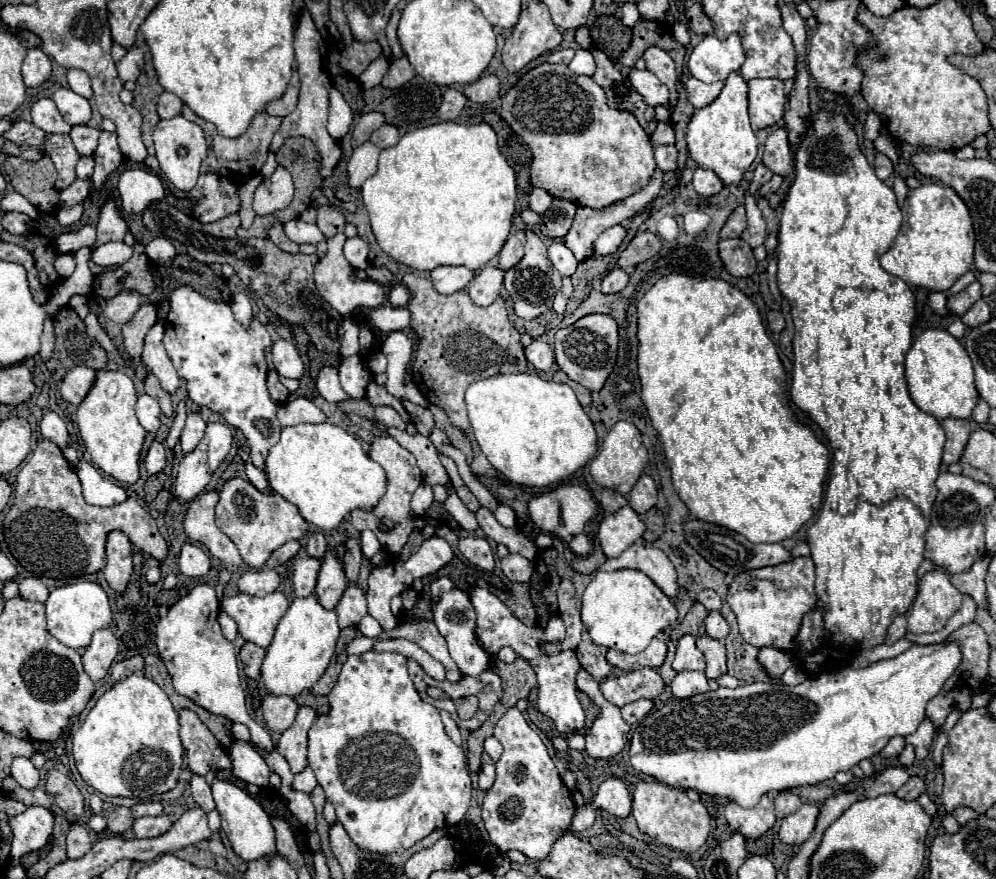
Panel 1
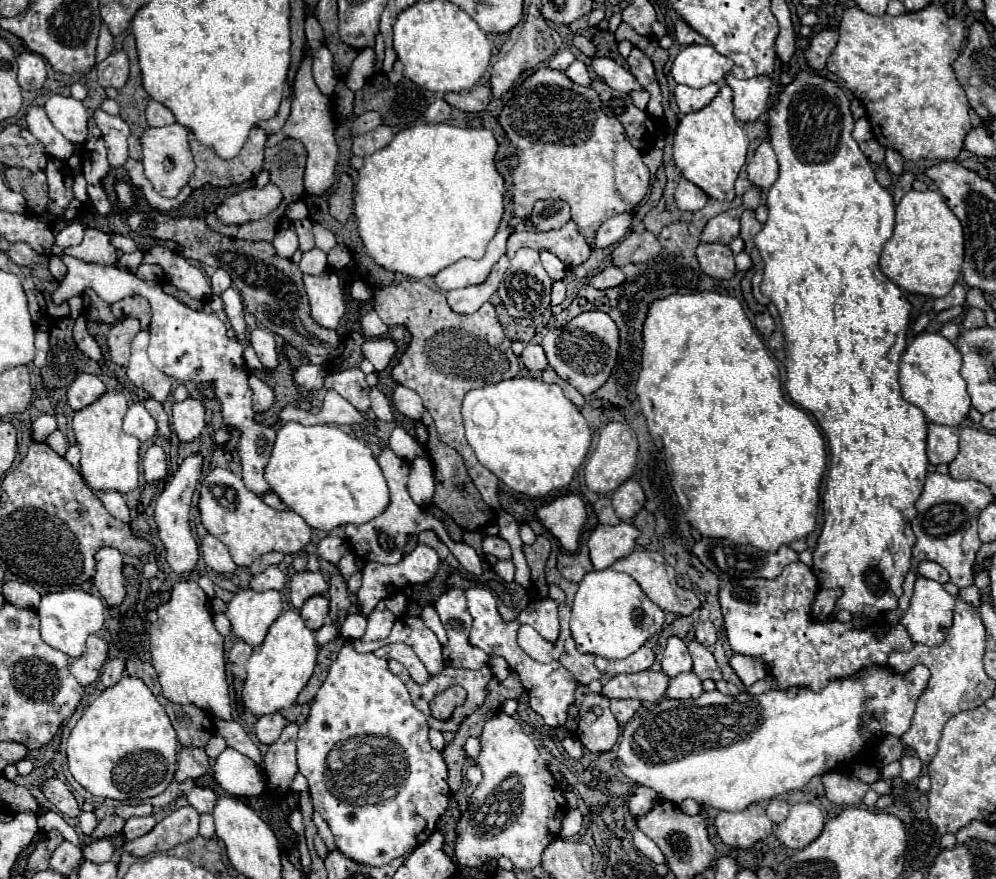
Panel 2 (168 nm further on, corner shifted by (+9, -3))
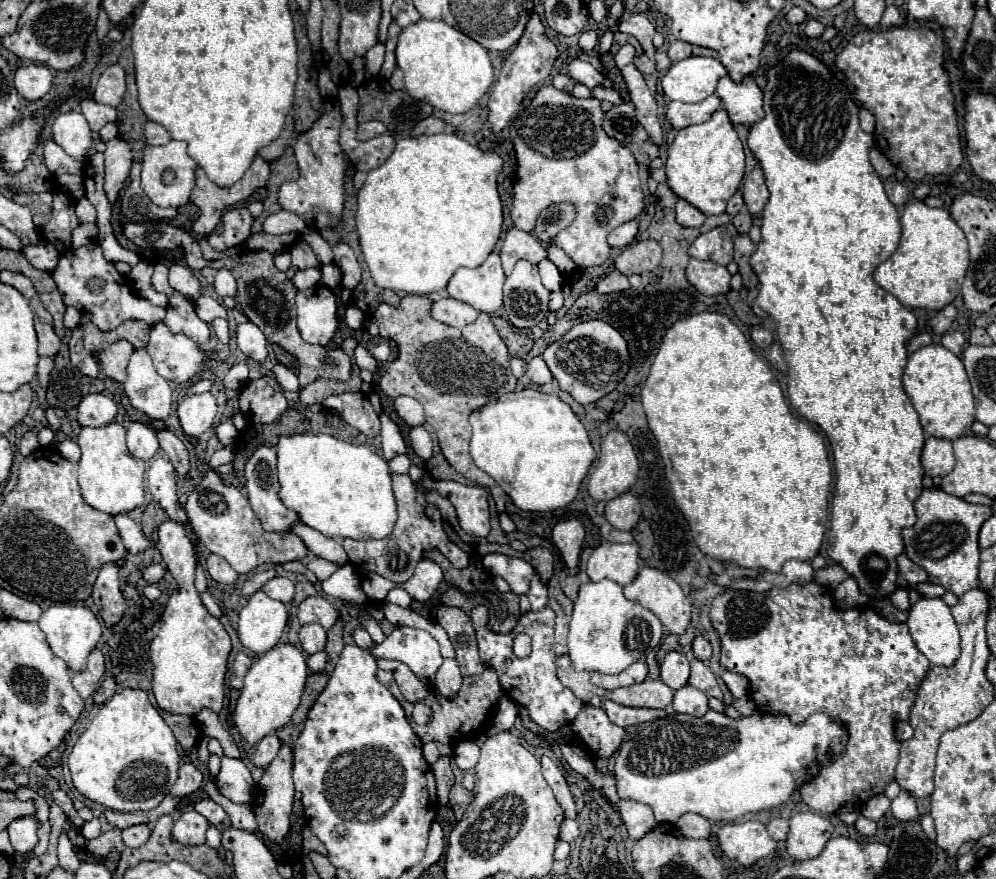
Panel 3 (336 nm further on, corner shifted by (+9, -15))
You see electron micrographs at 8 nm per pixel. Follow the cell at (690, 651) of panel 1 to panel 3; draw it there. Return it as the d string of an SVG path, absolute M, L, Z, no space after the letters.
M669 652L661 664L661 680L677 690L687 686L689 680L689 660L681 652Z

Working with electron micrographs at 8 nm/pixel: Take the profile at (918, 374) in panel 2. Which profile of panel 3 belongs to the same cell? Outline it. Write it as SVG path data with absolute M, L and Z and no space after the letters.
M941 344L919 348L915 354L909 356L903 372L903 388L919 414L925 434L929 436L955 440L969 432L969 426L975 422L973 394L969 378L965 374L965 366L953 352L949 352Z

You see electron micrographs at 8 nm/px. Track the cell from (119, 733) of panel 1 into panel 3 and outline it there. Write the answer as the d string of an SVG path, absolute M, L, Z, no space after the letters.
M117 690L69 754L73 786L85 798L119 812L157 808L175 784L177 768L177 740L143 690Z

